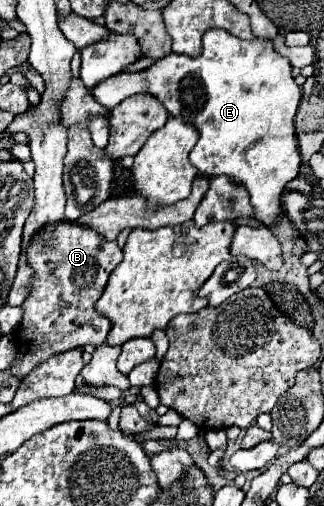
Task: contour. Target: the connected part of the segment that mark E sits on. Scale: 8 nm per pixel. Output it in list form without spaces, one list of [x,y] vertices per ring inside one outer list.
[[[214,28],[204,34],[200,56],[192,58],[170,52],[144,72],[122,72],[102,80],[92,90],[92,96],[100,106],[112,110],[132,94],[150,92],[166,106],[170,116],[194,126],[200,138],[190,152],[190,164],[206,176],[224,174],[244,184],[252,198],[256,219],[238,218],[236,226],[258,228],[264,226],[261,222],[266,226],[276,224],[282,210],[280,198],[284,186],[298,176],[300,168],[294,114],[302,92],[290,70],[288,58],[280,56],[270,40],[256,38],[248,42]]]

